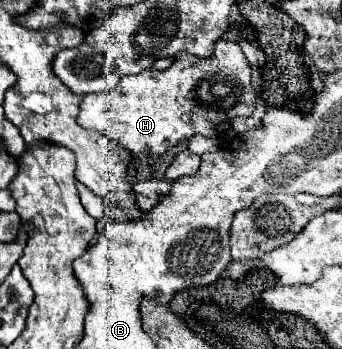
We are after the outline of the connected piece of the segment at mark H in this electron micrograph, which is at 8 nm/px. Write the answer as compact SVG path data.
M217 40L213 56L209 58L181 52L163 72L149 68L141 74L121 78L111 90L87 94L81 102L77 122L83 128L109 136L125 150L133 152L133 156L163 154L177 142L195 134L215 138L221 122L227 124L235 116L249 116L257 100L251 72L251 64L237 42Z

